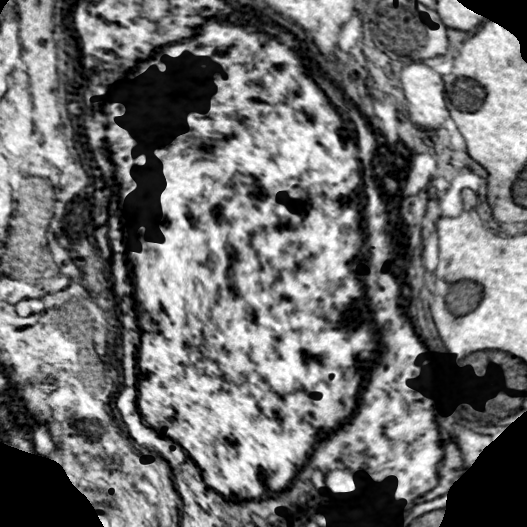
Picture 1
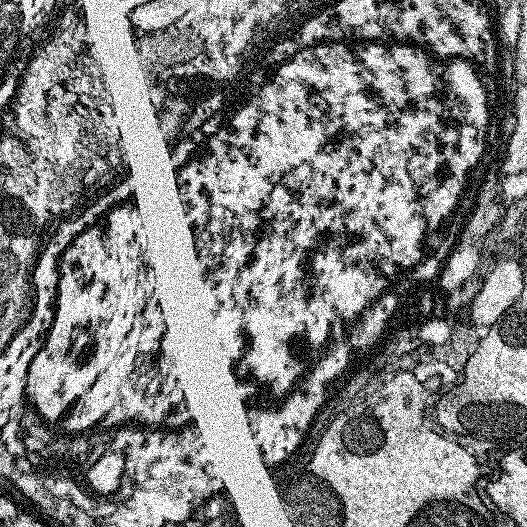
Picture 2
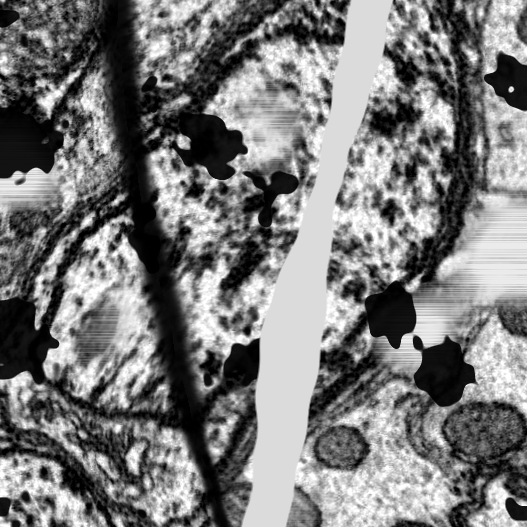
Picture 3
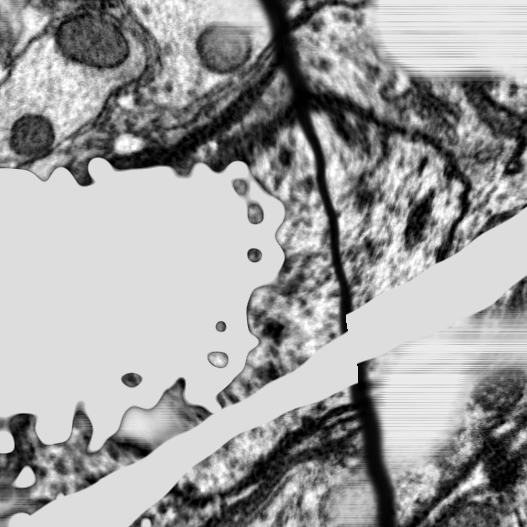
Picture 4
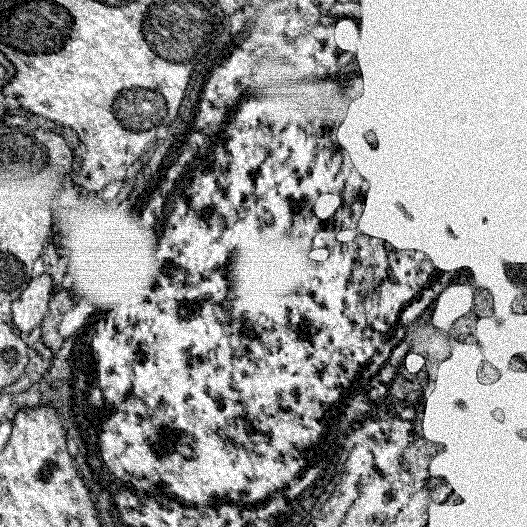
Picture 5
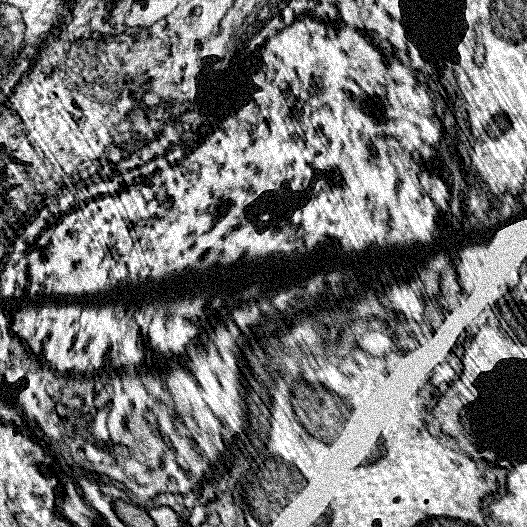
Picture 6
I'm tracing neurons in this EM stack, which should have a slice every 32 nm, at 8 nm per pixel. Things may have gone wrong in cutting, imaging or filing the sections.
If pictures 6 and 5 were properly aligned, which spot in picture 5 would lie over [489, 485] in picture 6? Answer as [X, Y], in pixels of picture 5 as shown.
[9, 92]

